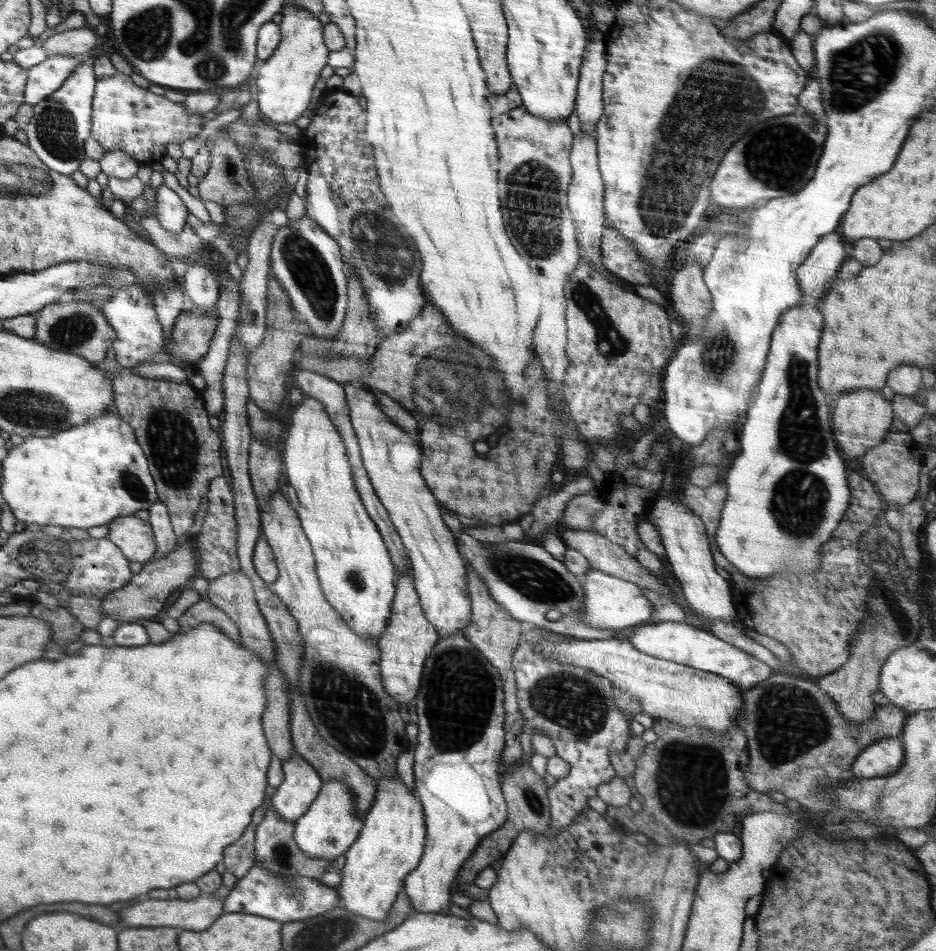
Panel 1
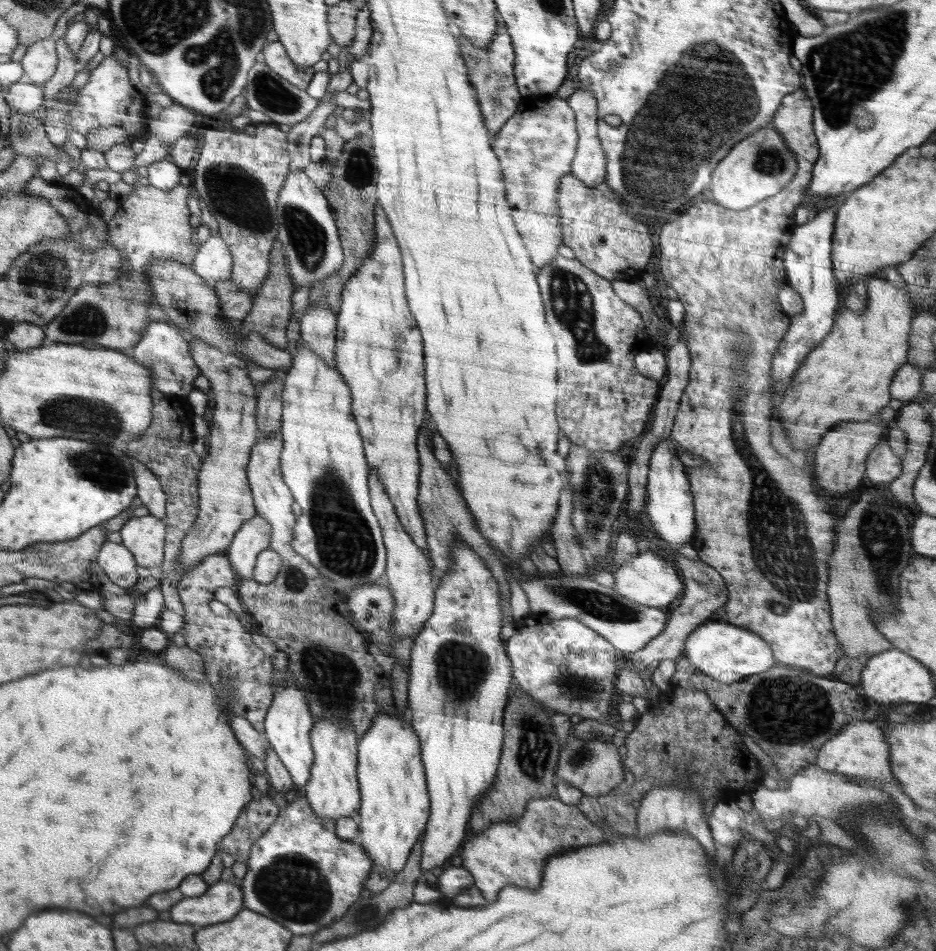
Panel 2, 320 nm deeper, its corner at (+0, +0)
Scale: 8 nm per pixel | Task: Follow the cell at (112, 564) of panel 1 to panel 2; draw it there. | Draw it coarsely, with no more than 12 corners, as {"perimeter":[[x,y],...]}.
{"perimeter":[[106,541],[98,564],[114,584],[136,584],[133,551]]}

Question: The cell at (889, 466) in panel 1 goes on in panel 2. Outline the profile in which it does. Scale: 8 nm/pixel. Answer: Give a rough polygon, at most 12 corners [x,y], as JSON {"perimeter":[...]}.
{"perimeter":[[886,441],[867,455],[865,473],[877,486],[902,472]]}

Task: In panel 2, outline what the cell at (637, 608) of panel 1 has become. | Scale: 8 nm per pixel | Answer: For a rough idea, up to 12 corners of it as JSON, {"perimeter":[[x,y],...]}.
{"perimeter":[[652,548],[614,572],[614,590],[662,608],[684,592],[674,562]]}

